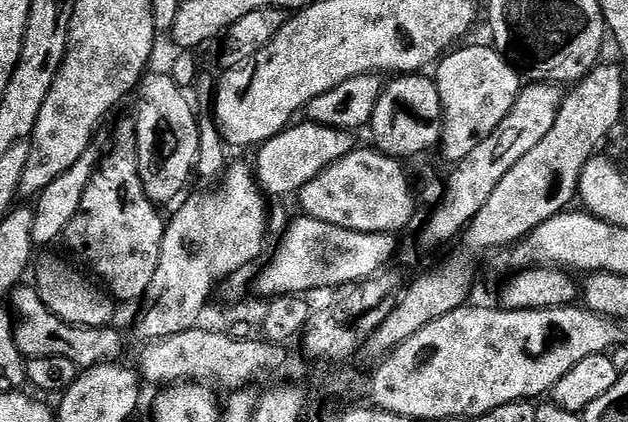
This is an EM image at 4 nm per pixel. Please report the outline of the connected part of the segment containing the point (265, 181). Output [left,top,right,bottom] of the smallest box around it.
[256,122,355,197]

